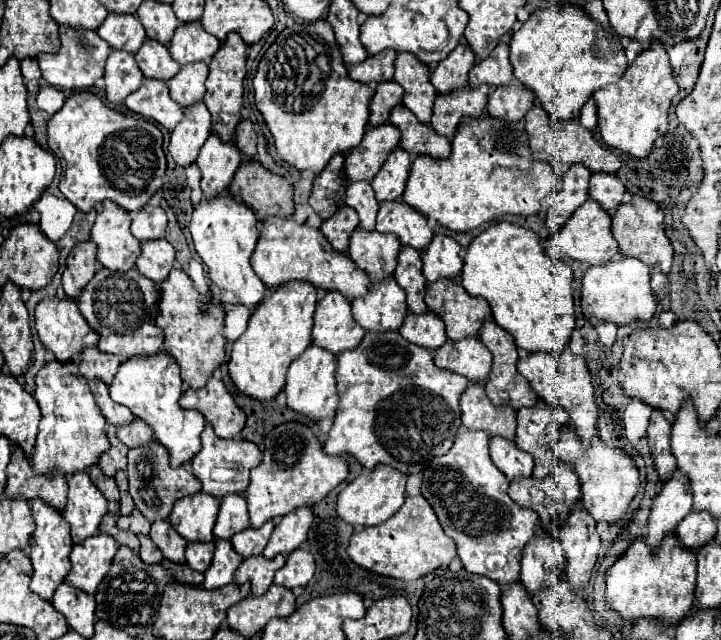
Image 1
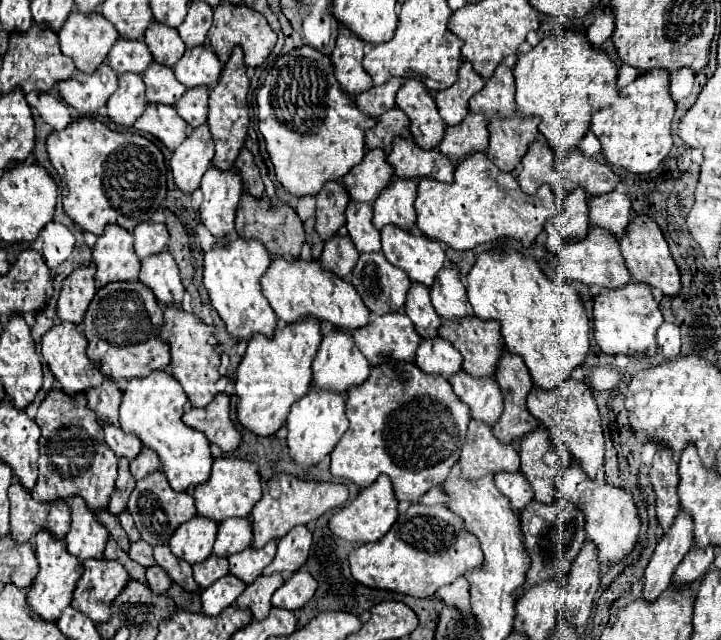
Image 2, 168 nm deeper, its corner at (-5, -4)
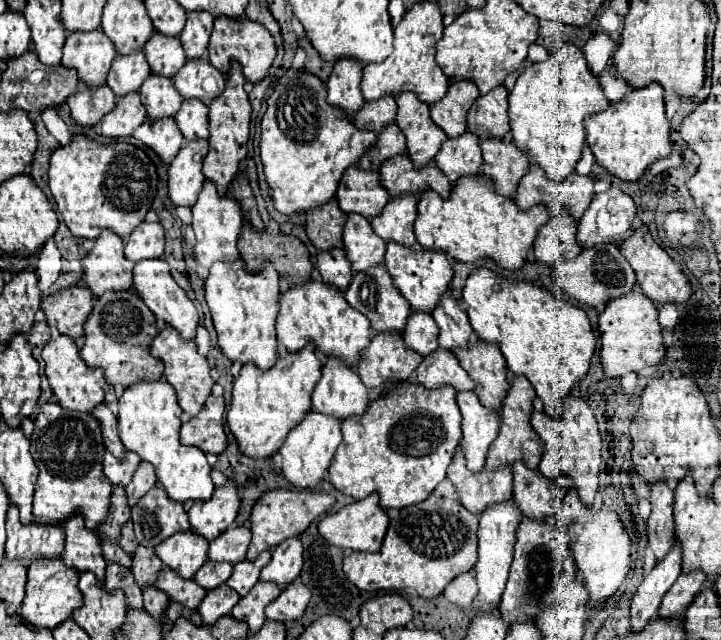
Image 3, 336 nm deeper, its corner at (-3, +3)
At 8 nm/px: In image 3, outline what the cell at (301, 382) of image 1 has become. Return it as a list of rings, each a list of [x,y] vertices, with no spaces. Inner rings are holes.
[[[310,409],[302,421],[292,427],[290,435],[286,437],[284,445],[280,447],[282,453],[282,471],[286,475],[286,479],[290,483],[294,483],[296,487],[304,489],[304,487],[314,487],[318,481],[322,481],[324,471],[330,467],[330,461],[334,457],[336,447],[342,441],[342,431],[340,431],[342,421],[334,415],[324,415],[320,411]]]

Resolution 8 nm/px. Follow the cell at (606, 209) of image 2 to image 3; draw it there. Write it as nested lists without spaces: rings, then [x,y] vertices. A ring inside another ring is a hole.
[[[616,187],[600,191],[578,221],[578,241],[582,247],[598,243],[620,245],[630,235],[634,217],[636,205],[630,195]]]

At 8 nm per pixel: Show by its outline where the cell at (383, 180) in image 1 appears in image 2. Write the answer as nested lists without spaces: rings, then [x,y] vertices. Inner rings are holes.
[[[394,178],[390,186],[374,202],[372,224],[376,230],[382,230],[386,224],[394,224],[406,232],[412,232],[416,224],[416,184],[414,180]]]

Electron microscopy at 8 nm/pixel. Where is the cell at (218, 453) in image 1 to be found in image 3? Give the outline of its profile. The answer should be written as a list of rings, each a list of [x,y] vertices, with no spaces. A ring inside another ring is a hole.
[[[226,479],[224,485],[214,489],[210,499],[194,501],[188,511],[190,525],[206,539],[214,539],[234,523],[240,503],[242,501],[238,495],[238,485],[234,483],[234,479]]]

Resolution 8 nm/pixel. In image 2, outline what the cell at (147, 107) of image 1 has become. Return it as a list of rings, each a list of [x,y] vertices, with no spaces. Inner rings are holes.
[[[148,104],[146,112],[136,120],[134,128],[142,134],[158,138],[170,152],[176,150],[176,146],[180,146],[188,136],[186,122],[182,122],[172,106]]]

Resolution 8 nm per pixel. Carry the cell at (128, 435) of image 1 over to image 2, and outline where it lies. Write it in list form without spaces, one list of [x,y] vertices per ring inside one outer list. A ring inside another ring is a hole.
[[[142,448],[138,458],[130,462],[130,472],[132,472],[134,480],[142,480],[148,474],[154,474],[158,470],[160,470],[160,460],[150,448]]]

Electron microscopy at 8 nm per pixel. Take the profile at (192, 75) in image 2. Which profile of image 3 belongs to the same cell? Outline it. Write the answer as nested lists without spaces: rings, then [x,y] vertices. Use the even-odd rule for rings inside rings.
[[[188,59],[174,75],[174,85],[184,99],[200,99],[206,105],[224,91],[224,83],[224,75],[208,59]]]

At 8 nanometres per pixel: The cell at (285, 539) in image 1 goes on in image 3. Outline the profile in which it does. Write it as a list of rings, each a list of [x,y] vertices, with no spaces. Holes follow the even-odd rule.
[[[298,537],[284,539],[280,547],[272,549],[272,559],[260,573],[262,581],[274,581],[280,589],[292,583],[302,571],[302,543]]]

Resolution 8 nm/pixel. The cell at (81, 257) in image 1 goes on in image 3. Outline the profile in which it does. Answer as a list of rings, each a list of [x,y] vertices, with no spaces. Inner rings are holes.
[[[70,285],[56,295],[42,299],[42,311],[50,327],[72,339],[84,333],[84,323],[92,311],[92,291],[86,285]]]

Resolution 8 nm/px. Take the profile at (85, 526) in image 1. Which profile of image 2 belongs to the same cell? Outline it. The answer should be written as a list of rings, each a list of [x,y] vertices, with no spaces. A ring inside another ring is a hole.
[[[78,496],[68,500],[70,512],[72,512],[72,524],[70,532],[66,536],[66,550],[78,558],[78,562],[84,562],[88,558],[102,558],[106,548],[106,528],[96,522],[96,516],[88,510],[86,502]]]

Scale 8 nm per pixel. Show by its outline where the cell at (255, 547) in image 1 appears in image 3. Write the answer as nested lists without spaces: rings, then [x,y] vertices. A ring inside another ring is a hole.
[[[262,551],[254,561],[248,561],[248,559],[238,561],[238,563],[234,565],[234,571],[232,571],[230,579],[228,579],[226,583],[228,583],[234,591],[238,591],[240,595],[246,595],[246,593],[254,587],[254,583],[258,581],[260,569],[262,569],[268,561],[270,561],[270,551]]]

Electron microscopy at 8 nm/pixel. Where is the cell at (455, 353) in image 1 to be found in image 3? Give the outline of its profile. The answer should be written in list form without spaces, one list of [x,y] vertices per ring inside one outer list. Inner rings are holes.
[[[458,391],[456,403],[462,413],[462,441],[470,471],[482,471],[488,445],[496,439],[500,427],[500,413],[484,407],[474,391]]]

